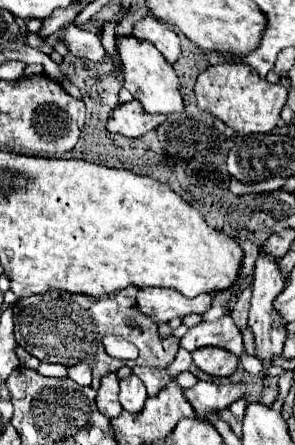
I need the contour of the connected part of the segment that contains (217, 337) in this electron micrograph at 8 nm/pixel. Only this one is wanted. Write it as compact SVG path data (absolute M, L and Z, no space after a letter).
M226 315L218 321L202 321L200 325L188 329L188 333L180 339L180 347L186 351L196 351L200 347L222 347L234 355L242 353L242 333L234 325L234 321Z

